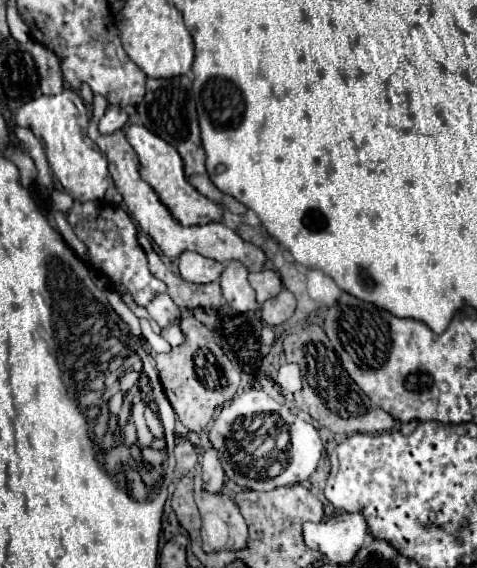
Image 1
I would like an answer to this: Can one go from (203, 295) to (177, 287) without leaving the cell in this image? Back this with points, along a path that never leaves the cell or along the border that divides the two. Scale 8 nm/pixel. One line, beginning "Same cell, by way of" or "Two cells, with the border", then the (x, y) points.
Same cell, by way of (188, 302)

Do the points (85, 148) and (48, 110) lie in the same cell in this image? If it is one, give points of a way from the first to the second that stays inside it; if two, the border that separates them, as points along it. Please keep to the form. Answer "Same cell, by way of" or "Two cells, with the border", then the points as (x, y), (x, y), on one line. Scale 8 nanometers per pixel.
Same cell, by way of (73, 146), (53, 115)

